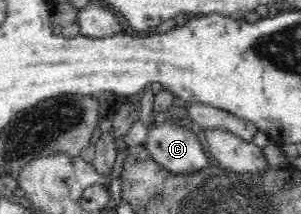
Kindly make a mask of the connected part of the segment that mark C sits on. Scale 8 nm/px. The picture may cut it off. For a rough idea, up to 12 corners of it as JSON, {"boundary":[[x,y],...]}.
{"boundary":[[172,119],[143,146],[173,175],[211,165],[198,135]]}

